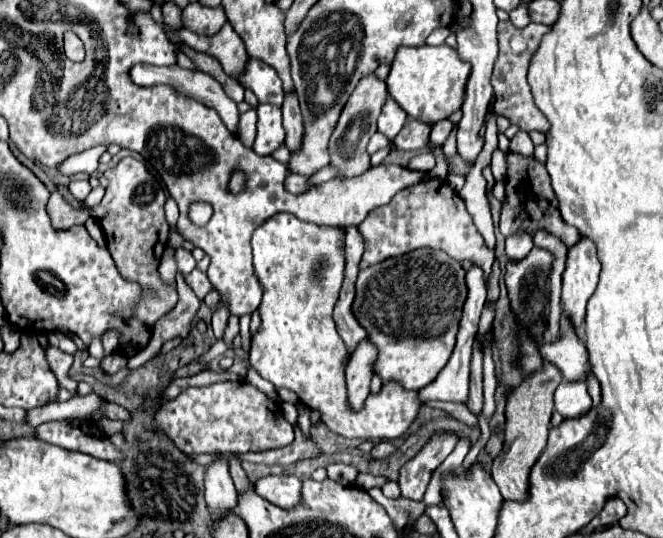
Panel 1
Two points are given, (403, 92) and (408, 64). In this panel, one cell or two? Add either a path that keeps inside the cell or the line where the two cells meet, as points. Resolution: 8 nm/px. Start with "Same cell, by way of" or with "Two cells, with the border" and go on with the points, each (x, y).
Same cell, by way of (406, 78)

